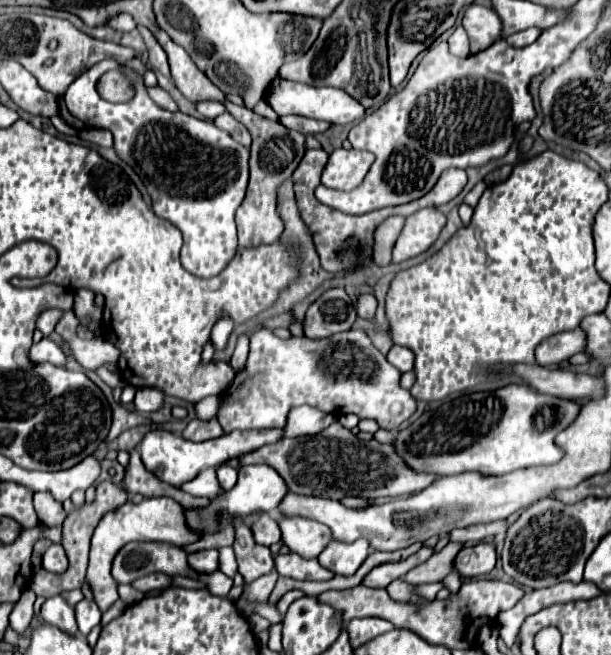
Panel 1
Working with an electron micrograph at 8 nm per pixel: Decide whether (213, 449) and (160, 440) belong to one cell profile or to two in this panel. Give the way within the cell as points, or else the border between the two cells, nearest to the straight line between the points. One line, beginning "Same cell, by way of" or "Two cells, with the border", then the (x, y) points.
Same cell, by way of (190, 458)

